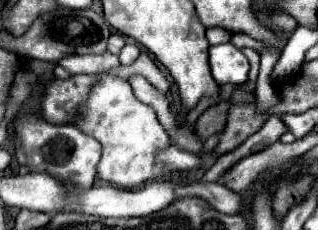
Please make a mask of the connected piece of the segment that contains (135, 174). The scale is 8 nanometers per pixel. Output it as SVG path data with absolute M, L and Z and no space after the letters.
M103 76L89 94L87 104L81 108L81 120L77 124L83 132L97 138L103 146L103 156L97 168L97 176L117 188L137 188L149 178L161 178L169 170L155 164L155 152L167 146L167 132L157 120L153 108L141 104L131 84L123 78Z

